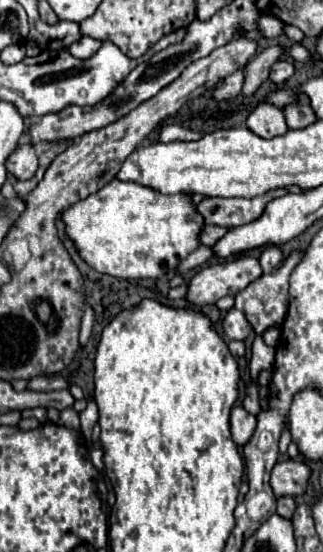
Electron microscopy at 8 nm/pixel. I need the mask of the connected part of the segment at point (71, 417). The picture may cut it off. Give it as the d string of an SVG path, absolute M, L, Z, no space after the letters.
M66 407L62 413L60 413L60 419L58 419L58 425L64 425L64 427L72 427L80 433L80 417L78 417L78 411L74 411L72 407Z

